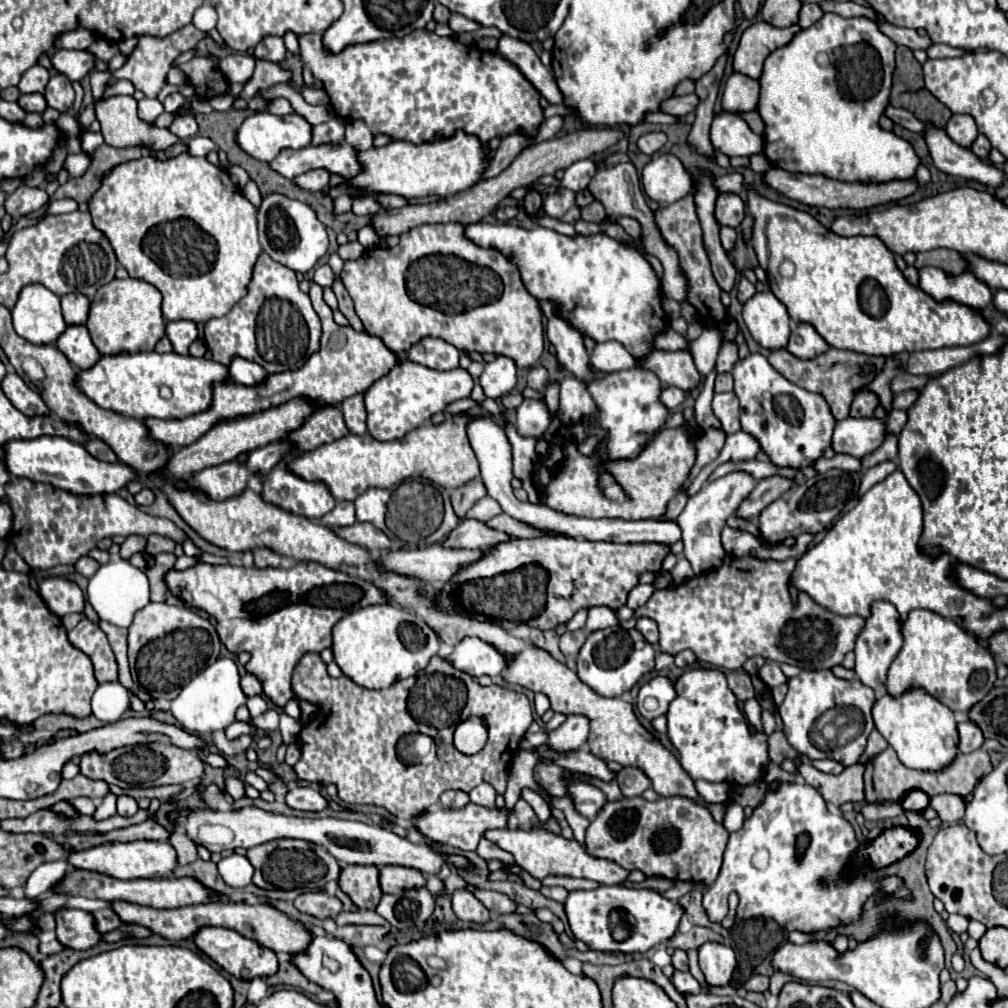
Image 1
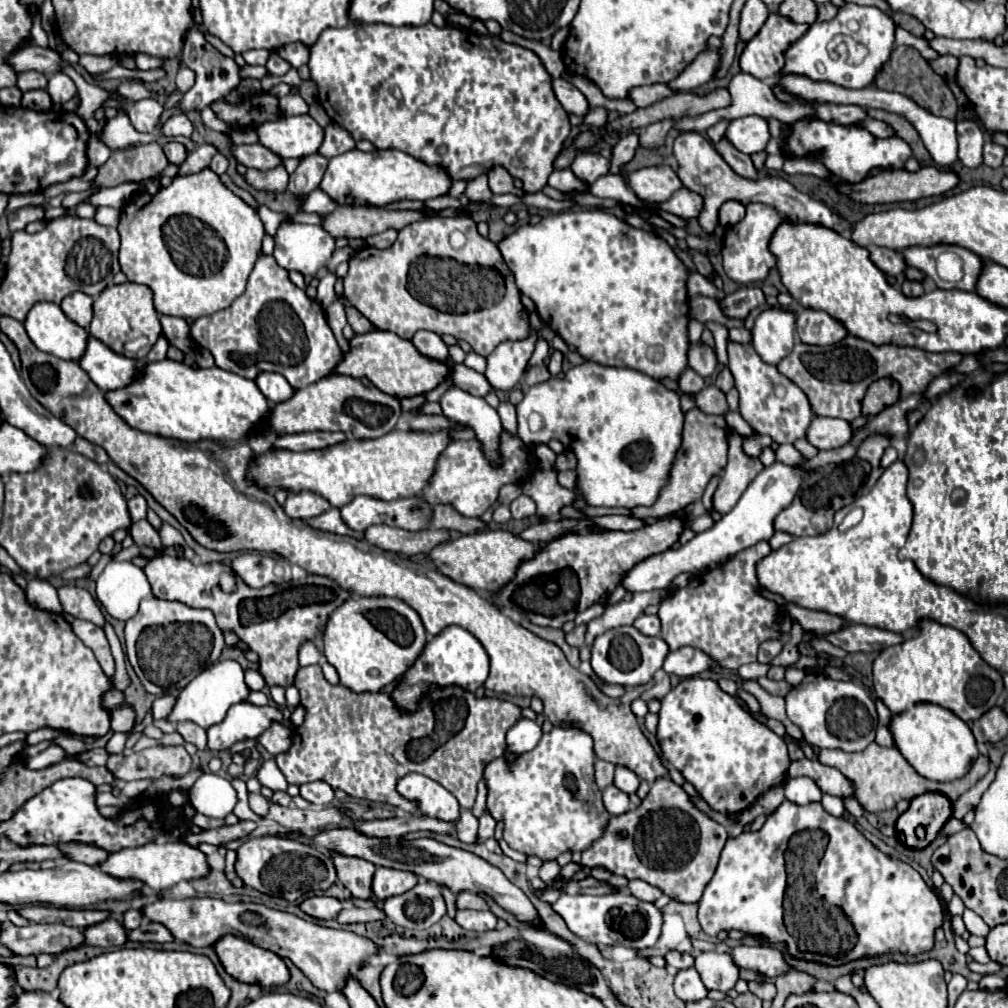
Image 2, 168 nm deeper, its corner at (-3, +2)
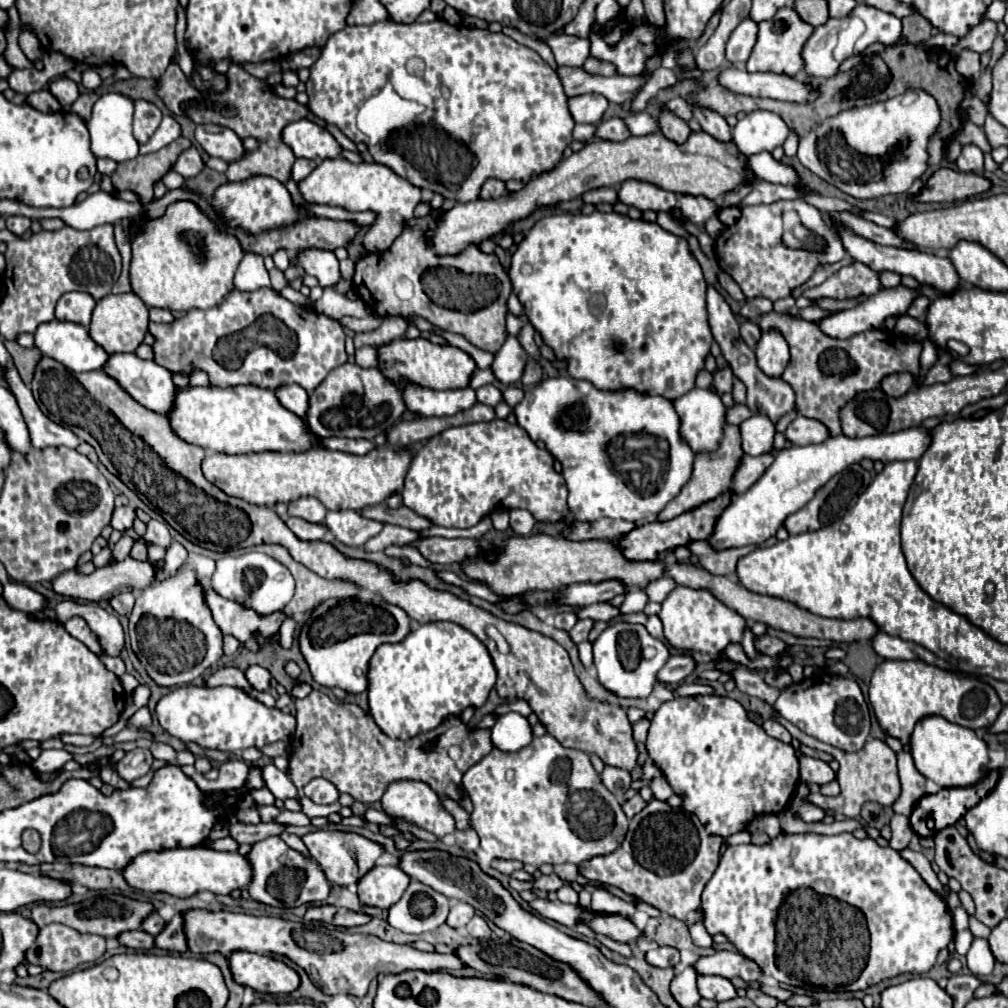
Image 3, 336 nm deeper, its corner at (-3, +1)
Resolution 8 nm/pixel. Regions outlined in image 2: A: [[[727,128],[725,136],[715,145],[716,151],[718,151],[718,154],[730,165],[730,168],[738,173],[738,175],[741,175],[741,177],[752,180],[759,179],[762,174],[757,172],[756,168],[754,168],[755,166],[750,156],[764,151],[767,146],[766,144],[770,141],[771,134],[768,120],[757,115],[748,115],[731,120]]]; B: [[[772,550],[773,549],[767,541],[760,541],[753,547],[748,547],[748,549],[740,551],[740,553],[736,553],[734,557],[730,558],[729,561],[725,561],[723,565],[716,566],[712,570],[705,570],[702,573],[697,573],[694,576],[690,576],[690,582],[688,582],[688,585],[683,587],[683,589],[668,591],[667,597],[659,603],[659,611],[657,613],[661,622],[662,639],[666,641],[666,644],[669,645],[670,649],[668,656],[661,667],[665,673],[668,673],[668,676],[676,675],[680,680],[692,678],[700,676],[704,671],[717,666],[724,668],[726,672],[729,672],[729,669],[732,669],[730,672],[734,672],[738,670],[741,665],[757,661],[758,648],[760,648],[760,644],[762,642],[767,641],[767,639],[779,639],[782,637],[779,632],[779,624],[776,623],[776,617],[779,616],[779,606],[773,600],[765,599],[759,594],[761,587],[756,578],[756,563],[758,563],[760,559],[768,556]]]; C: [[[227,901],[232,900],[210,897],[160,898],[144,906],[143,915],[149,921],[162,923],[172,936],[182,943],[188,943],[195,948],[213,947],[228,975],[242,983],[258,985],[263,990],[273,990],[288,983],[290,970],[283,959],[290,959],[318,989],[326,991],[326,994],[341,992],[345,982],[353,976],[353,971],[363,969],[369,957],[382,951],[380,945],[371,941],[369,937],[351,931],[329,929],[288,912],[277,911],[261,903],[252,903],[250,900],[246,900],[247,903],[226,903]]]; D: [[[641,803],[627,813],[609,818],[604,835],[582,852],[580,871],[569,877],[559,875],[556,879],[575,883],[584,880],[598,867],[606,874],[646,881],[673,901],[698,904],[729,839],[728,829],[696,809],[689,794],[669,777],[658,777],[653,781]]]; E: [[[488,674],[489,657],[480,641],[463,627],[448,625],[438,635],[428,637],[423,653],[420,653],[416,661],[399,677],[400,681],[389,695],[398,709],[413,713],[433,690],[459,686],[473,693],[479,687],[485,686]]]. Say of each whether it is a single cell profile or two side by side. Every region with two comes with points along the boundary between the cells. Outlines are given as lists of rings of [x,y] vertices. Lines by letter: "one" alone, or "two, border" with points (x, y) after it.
A: two, border (725, 135), (741, 152), (749, 156)
B: two, border (670, 651), (680, 646), (695, 646), (706, 652), (719, 665)
C: two, border (213, 946), (225, 934), (234, 934), (247, 938), (283, 958)
D: one
E: one

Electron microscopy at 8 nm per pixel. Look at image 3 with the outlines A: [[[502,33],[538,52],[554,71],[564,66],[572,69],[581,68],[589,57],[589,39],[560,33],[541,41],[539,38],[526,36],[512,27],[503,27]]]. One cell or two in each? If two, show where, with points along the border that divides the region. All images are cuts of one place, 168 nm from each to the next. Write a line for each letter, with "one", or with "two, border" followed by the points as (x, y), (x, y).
A: two, border (545, 40), (551, 49), (558, 67)

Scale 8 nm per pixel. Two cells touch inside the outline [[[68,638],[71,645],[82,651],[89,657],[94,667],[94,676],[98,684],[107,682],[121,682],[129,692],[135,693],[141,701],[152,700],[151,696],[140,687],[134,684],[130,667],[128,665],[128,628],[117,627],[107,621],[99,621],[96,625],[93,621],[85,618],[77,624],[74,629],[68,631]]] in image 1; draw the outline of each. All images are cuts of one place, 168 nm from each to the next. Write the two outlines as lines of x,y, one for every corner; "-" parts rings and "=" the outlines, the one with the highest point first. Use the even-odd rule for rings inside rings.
85,618
74,629
68,631
71,645
89,657
94,667
98,684
119,682
118,663
113,654
109,638
99,625
=
103,620
99,621
98,625
109,638
109,643
118,663
119,682
121,682
121,685
126,687
129,692
135,693
141,701
148,702
152,700
151,696
136,686
132,680
128,665
128,628
117,627
117,625
112,625
112,623

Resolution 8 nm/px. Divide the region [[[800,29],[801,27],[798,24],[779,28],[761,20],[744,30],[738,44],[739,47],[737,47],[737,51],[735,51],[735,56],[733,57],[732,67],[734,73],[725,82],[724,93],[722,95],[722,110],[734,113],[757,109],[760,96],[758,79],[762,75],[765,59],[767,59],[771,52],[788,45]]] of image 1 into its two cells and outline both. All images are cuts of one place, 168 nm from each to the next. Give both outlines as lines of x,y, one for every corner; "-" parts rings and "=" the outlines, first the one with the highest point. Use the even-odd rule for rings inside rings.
762,20
753,23
741,35
739,47
733,57
734,72
758,80
768,55
788,45
800,29
798,24
779,28
=
734,72
725,82
722,110
727,112
754,111
760,96
759,80

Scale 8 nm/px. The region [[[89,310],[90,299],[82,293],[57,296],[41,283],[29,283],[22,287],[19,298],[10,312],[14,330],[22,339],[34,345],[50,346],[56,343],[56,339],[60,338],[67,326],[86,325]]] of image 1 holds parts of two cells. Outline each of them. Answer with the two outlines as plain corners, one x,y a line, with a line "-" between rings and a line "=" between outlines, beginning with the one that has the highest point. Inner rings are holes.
29,283
22,287
10,312
15,332
34,345
50,346
56,343
67,327
60,296
41,283
=
82,293
60,296
62,315
67,326
86,325
90,310
90,299

